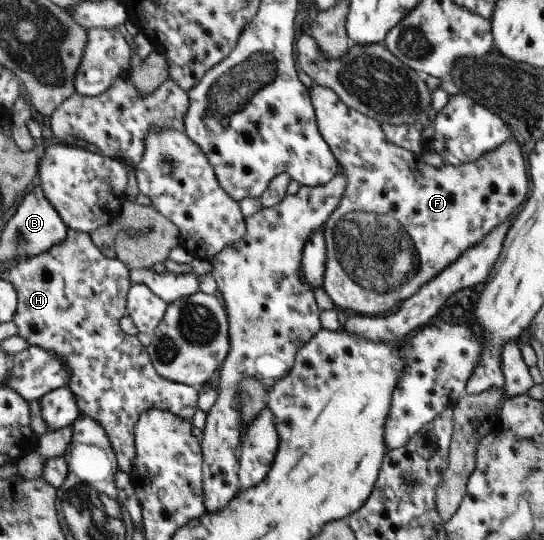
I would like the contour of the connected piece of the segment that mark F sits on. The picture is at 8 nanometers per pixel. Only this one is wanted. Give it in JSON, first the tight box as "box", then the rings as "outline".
{"box":[309,83,528,315],"outline":[[[313,83],[309,89],[309,94],[310,103],[315,113],[316,125],[323,137],[323,142],[327,144],[327,148],[329,148],[336,158],[338,173],[343,173],[346,176],[346,190],[344,190],[344,195],[339,201],[337,208],[328,216],[328,219],[325,220],[321,228],[324,236],[324,245],[326,246],[322,288],[335,306],[353,310],[353,312],[357,312],[359,315],[378,315],[379,312],[394,309],[400,301],[409,298],[415,291],[419,290],[420,286],[423,286],[438,272],[441,272],[446,266],[453,263],[456,258],[459,258],[463,250],[467,247],[472,247],[476,242],[482,241],[489,230],[506,221],[512,210],[517,208],[521,202],[524,202],[528,196],[525,162],[523,162],[519,144],[517,144],[515,139],[509,139],[509,142],[499,144],[495,150],[484,152],[475,160],[464,162],[460,166],[444,164],[444,167],[441,168],[431,167],[431,164],[423,162],[423,151],[420,154],[413,154],[387,141],[382,128],[375,120],[366,117],[363,113],[357,112],[352,108],[347,108],[329,88]]]}

